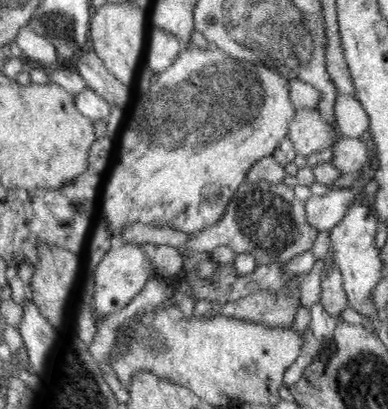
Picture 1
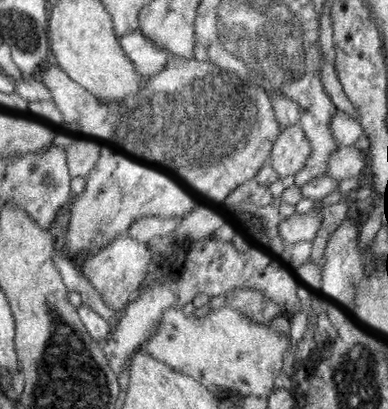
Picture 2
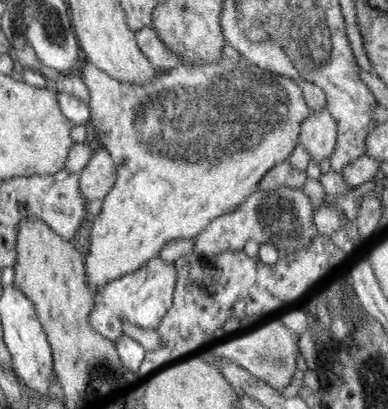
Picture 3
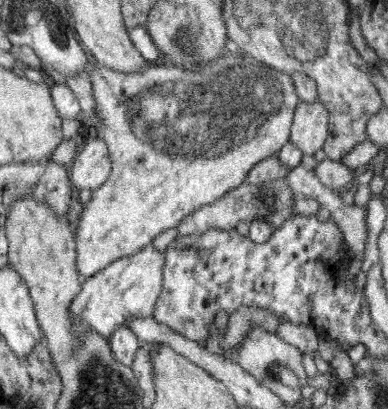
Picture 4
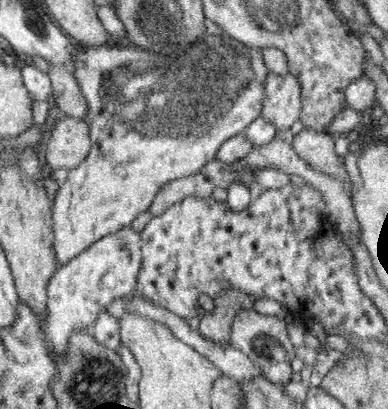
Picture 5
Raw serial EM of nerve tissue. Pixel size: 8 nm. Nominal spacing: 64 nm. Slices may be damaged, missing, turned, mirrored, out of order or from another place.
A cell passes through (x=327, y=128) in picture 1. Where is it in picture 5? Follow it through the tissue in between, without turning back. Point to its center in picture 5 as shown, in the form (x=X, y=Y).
(x=283, y=106)

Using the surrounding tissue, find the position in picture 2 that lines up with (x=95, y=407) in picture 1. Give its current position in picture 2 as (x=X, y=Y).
(x=101, y=397)

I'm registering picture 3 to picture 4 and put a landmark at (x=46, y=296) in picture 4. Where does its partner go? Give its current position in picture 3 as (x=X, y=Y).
(x=55, y=311)

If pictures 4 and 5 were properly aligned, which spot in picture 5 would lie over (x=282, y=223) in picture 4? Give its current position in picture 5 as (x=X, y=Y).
(x=260, y=195)

